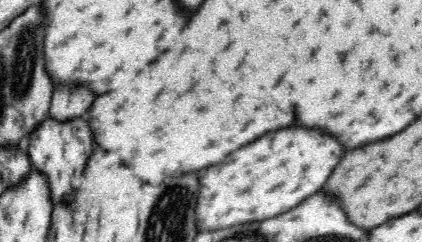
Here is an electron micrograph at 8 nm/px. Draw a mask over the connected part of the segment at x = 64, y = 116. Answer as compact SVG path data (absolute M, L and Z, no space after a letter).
M56 85L51 97L48 116L52 119L58 119L62 123L70 121L74 117L84 115L84 111L88 111L92 101L94 101L94 95L82 87Z

